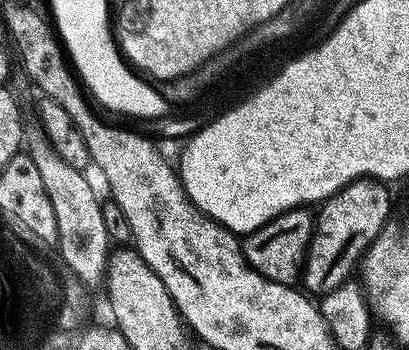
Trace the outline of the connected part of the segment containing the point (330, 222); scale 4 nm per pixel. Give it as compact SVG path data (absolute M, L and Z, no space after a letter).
M353 179L341 191L335 191L329 199L319 204L314 215L312 240L308 246L308 258L304 260L302 283L309 292L320 291L327 293L342 285L351 275L352 270L357 270L358 264L363 260L364 253L370 244L378 237L378 233L390 221L392 211L392 195L388 192L389 184L378 179Z

